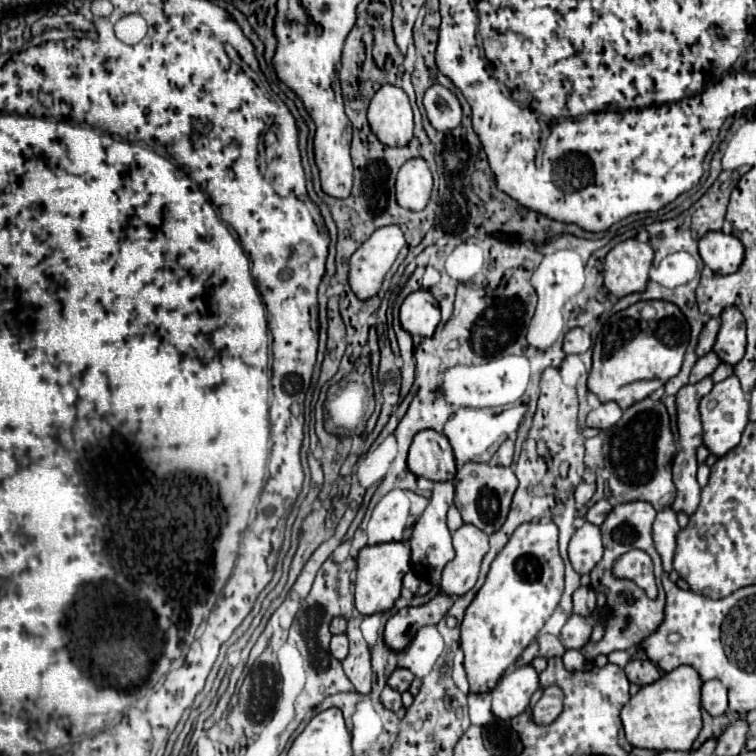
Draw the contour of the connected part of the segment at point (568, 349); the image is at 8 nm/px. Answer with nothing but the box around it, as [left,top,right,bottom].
[562,327,592,355]

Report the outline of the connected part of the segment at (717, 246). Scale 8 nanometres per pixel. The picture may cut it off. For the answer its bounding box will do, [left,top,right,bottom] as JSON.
[698,231,744,275]

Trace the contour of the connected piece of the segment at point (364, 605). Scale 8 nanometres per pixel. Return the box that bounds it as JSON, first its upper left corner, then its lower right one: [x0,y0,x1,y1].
[354,541,410,615]

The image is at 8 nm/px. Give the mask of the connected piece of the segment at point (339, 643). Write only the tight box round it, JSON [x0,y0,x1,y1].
[330,635,348,661]

